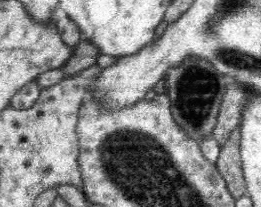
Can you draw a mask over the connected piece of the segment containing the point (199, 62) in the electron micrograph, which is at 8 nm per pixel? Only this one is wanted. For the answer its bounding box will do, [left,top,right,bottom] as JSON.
[164,55,236,143]

